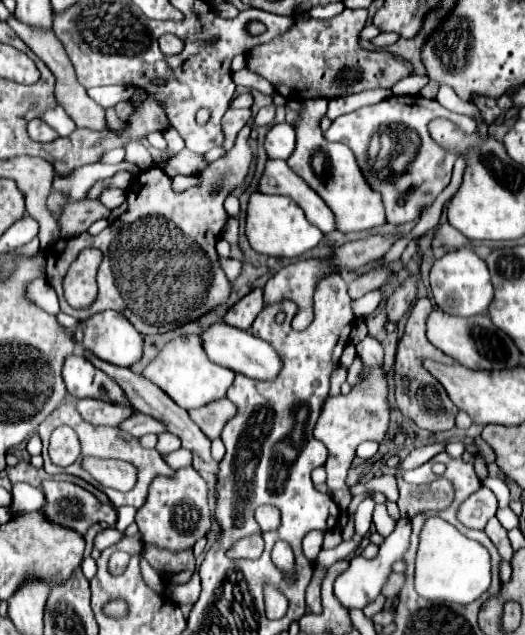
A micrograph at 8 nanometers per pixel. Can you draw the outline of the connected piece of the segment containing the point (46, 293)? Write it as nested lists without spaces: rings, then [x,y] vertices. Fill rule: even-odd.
[[[34,279],[32,285],[28,287],[28,293],[30,293],[30,299],[34,299],[34,303],[40,309],[44,309],[46,313],[52,313],[52,315],[60,313],[58,297],[56,297],[56,293],[52,291],[52,287],[48,285],[46,279]]]

